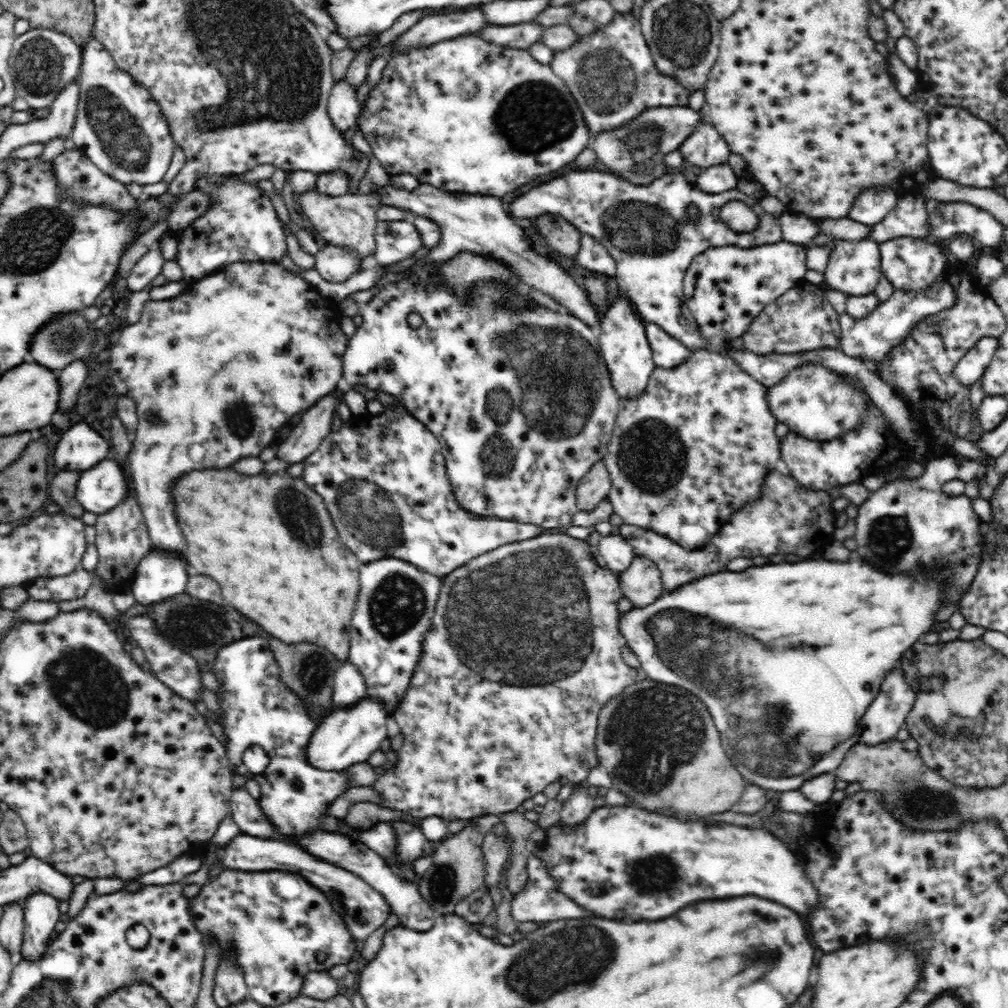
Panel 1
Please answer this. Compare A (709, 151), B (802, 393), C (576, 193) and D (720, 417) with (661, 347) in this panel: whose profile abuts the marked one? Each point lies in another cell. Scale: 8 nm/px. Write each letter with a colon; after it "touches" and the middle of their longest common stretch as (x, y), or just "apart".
A: apart
B: apart
C: touches (670, 335)
D: touches (676, 364)

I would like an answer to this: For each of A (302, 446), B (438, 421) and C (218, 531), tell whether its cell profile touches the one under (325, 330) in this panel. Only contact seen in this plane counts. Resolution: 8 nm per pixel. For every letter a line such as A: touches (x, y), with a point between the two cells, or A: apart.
A: touches (318, 399)
B: touches (342, 362)
C: touches (174, 504)

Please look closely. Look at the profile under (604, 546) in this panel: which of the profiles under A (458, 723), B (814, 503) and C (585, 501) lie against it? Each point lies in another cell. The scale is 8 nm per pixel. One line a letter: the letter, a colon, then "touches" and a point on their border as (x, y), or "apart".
A: touches (611, 571)
B: touches (628, 543)
C: apart

